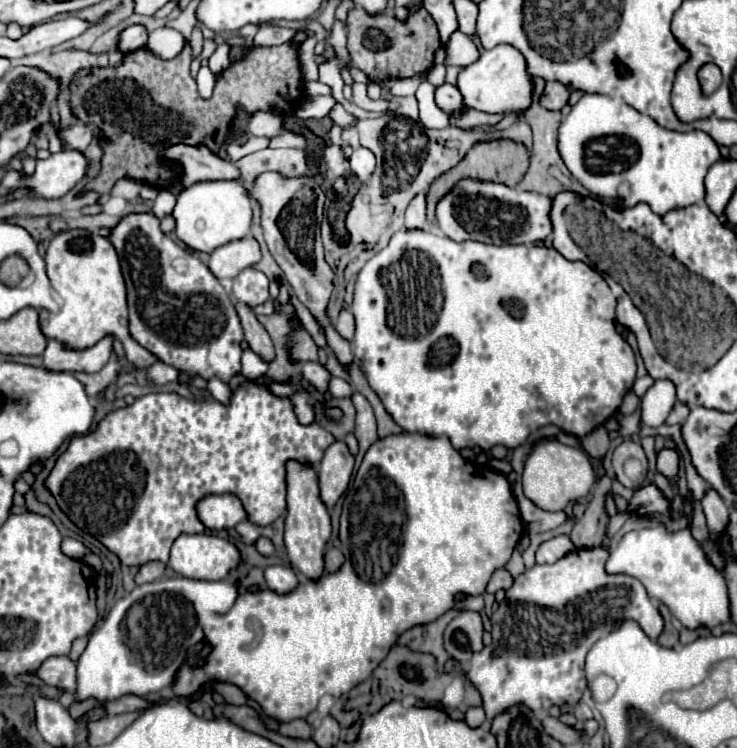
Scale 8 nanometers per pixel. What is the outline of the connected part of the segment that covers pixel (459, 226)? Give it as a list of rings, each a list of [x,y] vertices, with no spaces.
[[[463,179],[455,189],[445,195],[437,205],[437,225],[453,241],[481,241],[491,245],[527,245],[535,241],[545,241],[553,233],[551,225],[551,205],[553,199],[539,193],[517,191],[501,183],[483,183],[473,179]]]

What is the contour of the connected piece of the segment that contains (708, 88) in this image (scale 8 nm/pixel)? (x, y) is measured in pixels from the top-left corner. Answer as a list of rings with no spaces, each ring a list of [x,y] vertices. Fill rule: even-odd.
[[[705,65],[701,69],[699,77],[701,77],[703,93],[711,93],[715,89],[715,85],[719,85],[719,81],[721,81],[721,73],[719,73],[719,67],[717,65]]]

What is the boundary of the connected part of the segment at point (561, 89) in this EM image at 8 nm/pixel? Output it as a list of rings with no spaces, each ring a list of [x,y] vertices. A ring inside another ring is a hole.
[[[549,81],[545,85],[545,95],[541,99],[543,107],[547,109],[561,109],[569,101],[569,89],[559,81]]]

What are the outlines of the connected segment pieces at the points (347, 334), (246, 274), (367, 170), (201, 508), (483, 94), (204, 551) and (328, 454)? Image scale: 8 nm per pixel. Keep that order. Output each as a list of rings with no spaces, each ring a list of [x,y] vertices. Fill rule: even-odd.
[[[341,309],[339,319],[337,319],[337,323],[335,323],[335,329],[337,329],[337,333],[339,333],[343,339],[353,341],[353,335],[355,335],[355,317],[353,317],[353,313],[351,313],[349,309]]]
[[[249,267],[233,279],[231,297],[247,303],[249,307],[265,303],[269,299],[269,279],[261,271]]]
[[[357,147],[351,155],[351,173],[359,177],[359,181],[367,181],[375,169],[375,155],[367,147]]]
[[[231,493],[209,495],[201,499],[197,505],[197,513],[207,529],[231,529],[247,519],[243,503]]]
[[[497,45],[495,49],[483,51],[481,57],[473,63],[467,65],[459,77],[457,77],[457,87],[463,93],[463,101],[467,107],[483,111],[483,113],[517,113],[531,107],[533,101],[533,79],[527,71],[527,61],[525,57],[511,45]]]
[[[179,535],[173,549],[171,549],[171,559],[169,567],[175,569],[179,575],[189,577],[189,579],[205,579],[205,581],[221,581],[231,575],[233,569],[237,569],[243,563],[243,557],[239,549],[221,537],[215,535]]]
[[[333,441],[333,445],[325,449],[317,475],[319,475],[321,499],[327,505],[327,509],[331,509],[335,501],[341,497],[341,493],[347,489],[353,465],[355,459],[345,441]]]

